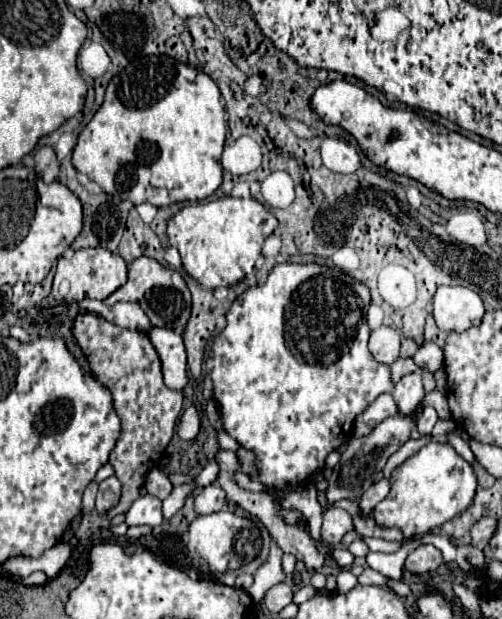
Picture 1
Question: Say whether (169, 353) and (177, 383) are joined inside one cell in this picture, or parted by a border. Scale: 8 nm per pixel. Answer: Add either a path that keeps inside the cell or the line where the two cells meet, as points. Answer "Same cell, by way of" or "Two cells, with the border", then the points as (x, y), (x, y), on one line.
Same cell, by way of (174, 368)

